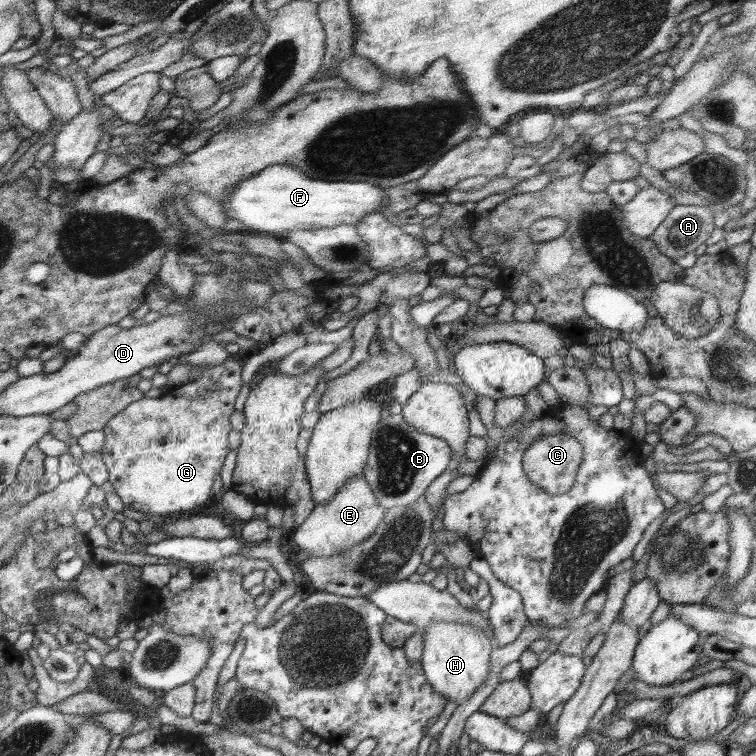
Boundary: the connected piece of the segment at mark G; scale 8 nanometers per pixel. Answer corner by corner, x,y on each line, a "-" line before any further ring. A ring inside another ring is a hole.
229,358
218,366
203,365
202,368
206,371
195,372
190,382
168,396
144,397
128,403
103,428
105,443
100,453
109,472
109,481
124,506
168,517
174,512
188,512
210,502
214,478
228,454
226,438
230,434
230,414
234,412
234,402
242,388
242,366
238,360

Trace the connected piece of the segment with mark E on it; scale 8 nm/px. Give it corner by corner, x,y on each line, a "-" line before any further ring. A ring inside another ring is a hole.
363,475
356,476
330,502
315,505
314,512
302,525
294,527
290,534
301,553
307,556
332,556
370,538
379,529
386,514
387,509
375,497
371,483

